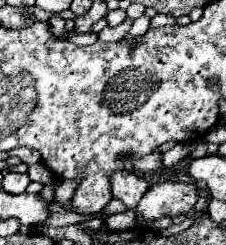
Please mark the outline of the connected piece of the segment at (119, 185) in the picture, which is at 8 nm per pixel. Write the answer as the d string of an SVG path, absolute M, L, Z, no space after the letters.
M112 173L110 189L114 199L120 199L128 209L134 209L136 201L140 201L140 197L148 191L148 183L134 173Z

